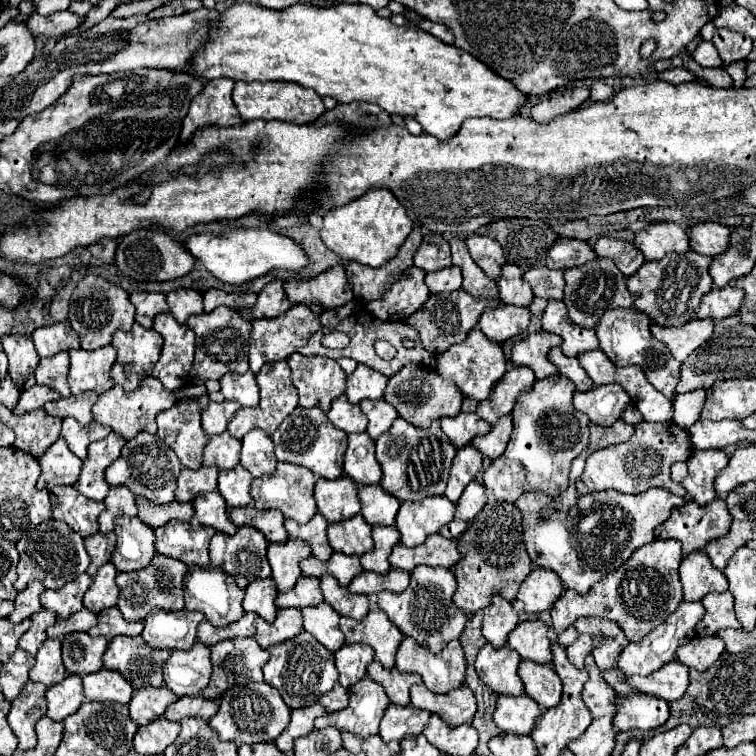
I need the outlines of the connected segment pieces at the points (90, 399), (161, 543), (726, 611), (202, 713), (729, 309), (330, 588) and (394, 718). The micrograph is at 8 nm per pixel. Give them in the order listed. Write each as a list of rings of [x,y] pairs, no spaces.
[[[81,392],[79,396],[69,396],[69,398],[61,398],[57,402],[49,402],[45,404],[45,412],[49,416],[57,416],[57,418],[75,418],[79,424],[89,424],[91,418],[91,408],[97,402],[97,392]]]
[[[173,520],[155,530],[155,550],[187,566],[209,566],[209,544],[213,534],[213,528],[197,522]]]
[[[721,592],[721,594],[709,594],[703,600],[705,606],[705,616],[697,624],[697,634],[699,636],[715,636],[723,628],[735,628],[739,630],[741,624],[735,618],[733,610],[733,594],[731,592]]]
[[[195,696],[195,698],[179,698],[177,702],[173,702],[167,710],[165,710],[165,718],[173,720],[173,722],[181,722],[187,716],[199,716],[203,720],[211,720],[217,714],[217,702],[215,700],[207,700],[203,696]]]
[[[731,286],[725,288],[713,288],[705,298],[701,300],[695,316],[697,318],[711,318],[721,320],[739,314],[739,308],[743,304],[743,292]]]
[[[329,574],[321,578],[323,598],[329,606],[333,606],[339,616],[349,616],[355,620],[363,620],[369,612],[369,600],[363,594],[351,594],[347,588],[341,588],[337,580]]]
[[[389,704],[383,720],[381,720],[381,738],[385,742],[417,736],[423,732],[423,728],[429,724],[431,714],[427,710],[417,710],[413,706],[395,706]]]

